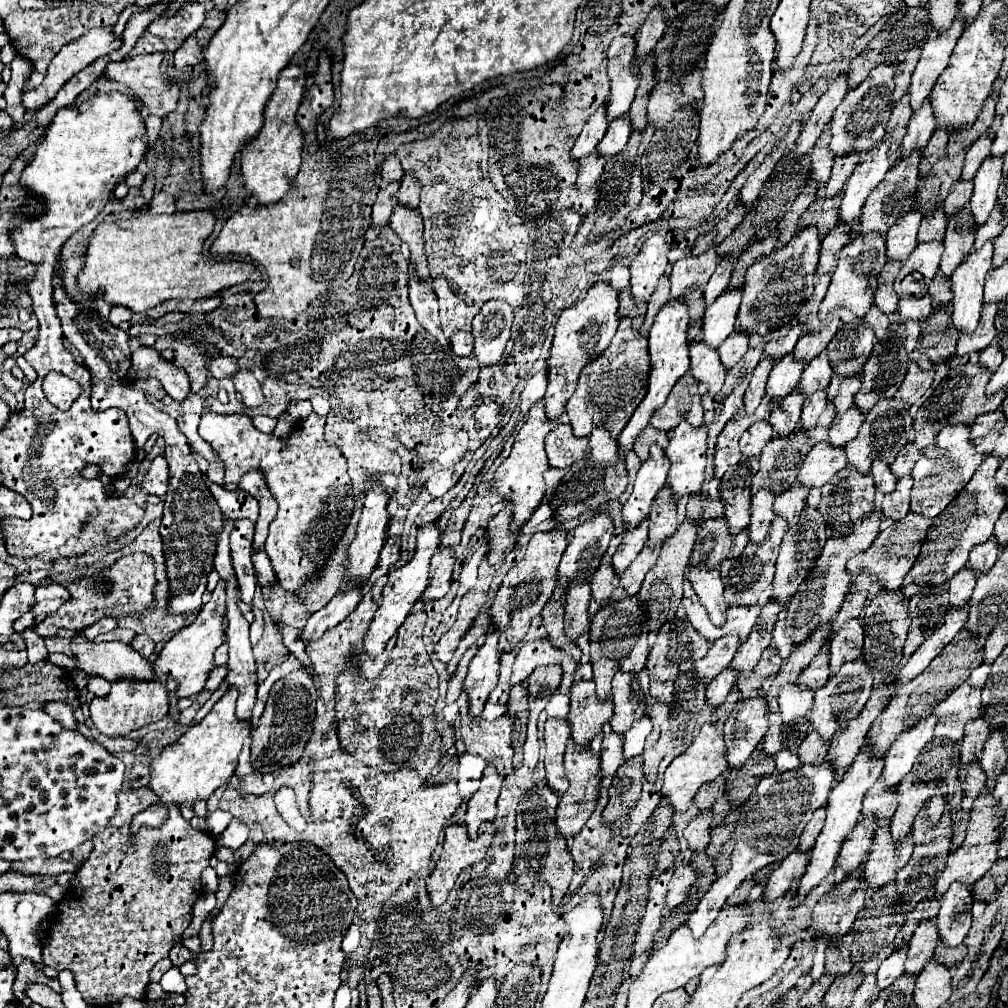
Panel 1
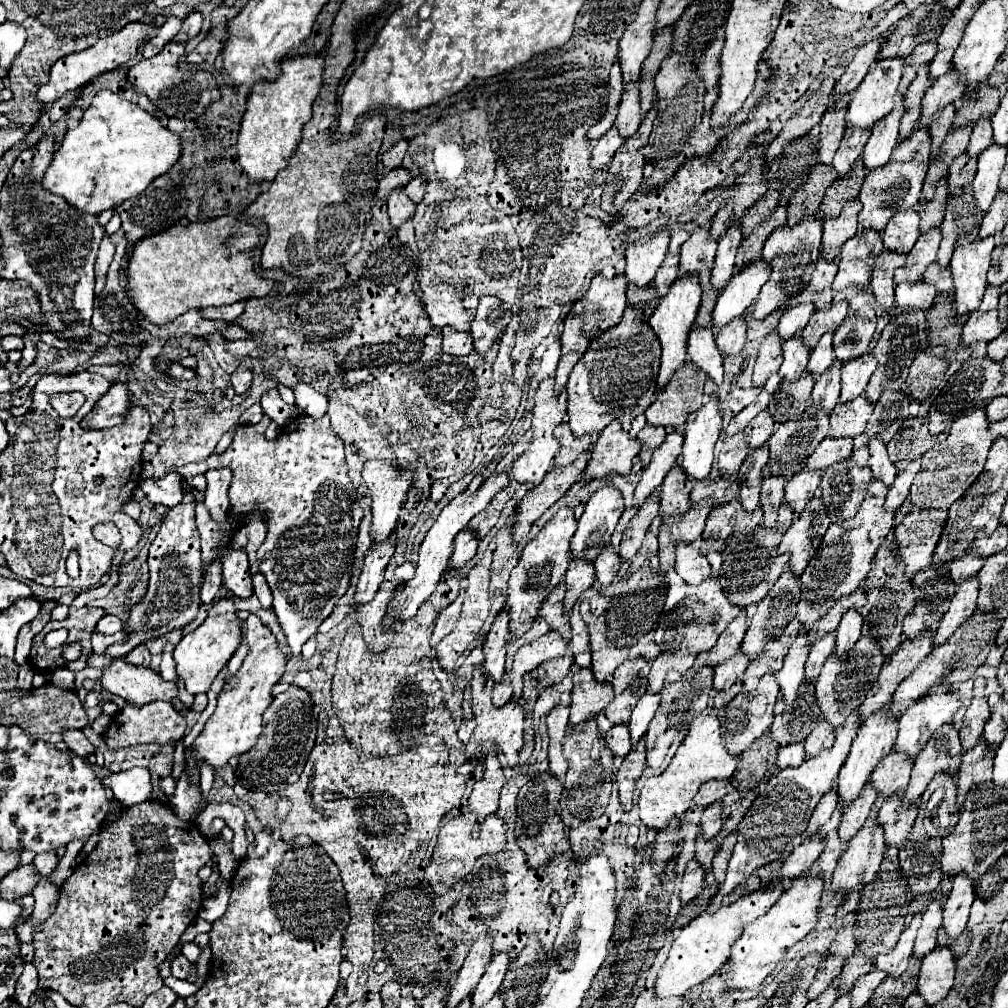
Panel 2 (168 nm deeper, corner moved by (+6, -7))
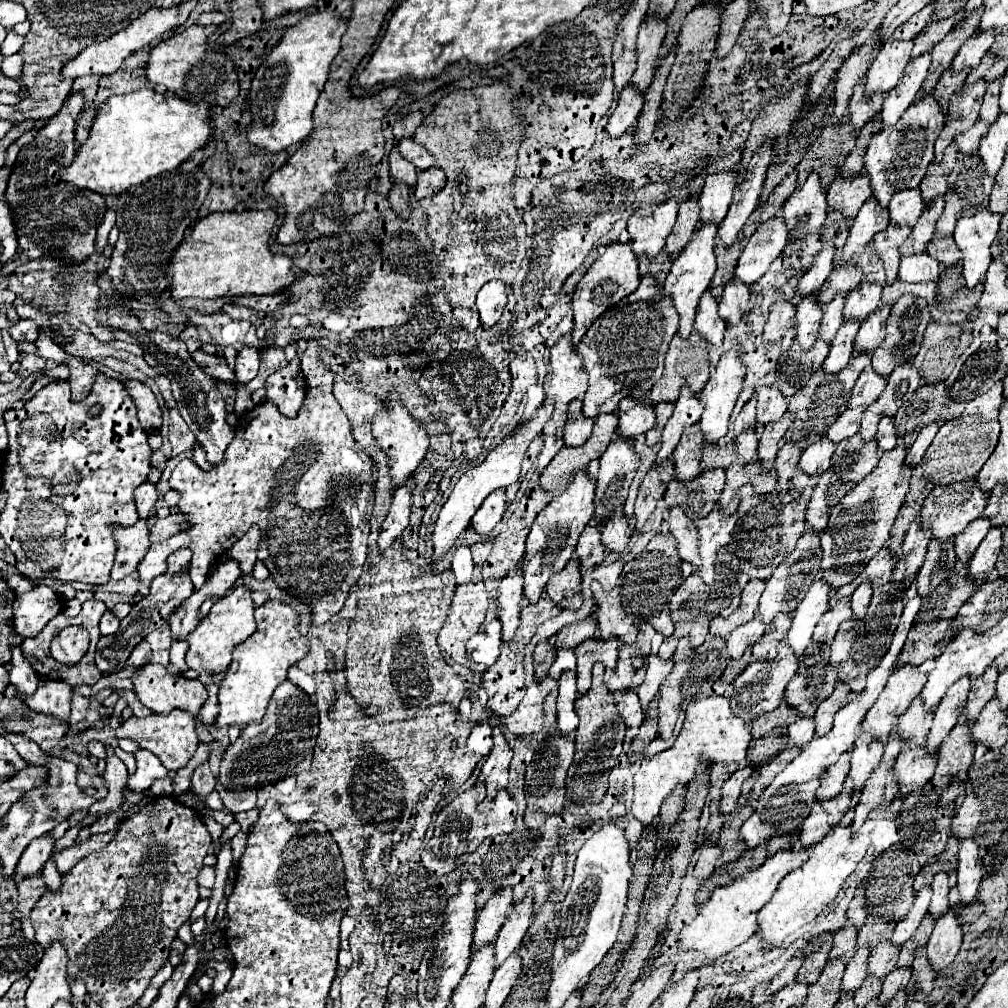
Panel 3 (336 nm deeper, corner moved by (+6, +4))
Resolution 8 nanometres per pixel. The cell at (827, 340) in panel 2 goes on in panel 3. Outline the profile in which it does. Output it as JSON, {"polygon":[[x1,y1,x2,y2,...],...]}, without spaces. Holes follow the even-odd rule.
{"polygon":[[837,295,823,311,823,319,821,319,821,329,819,329,819,339,831,343,831,339,835,337,835,331,839,329,839,325,843,323,843,299,845,295]]}

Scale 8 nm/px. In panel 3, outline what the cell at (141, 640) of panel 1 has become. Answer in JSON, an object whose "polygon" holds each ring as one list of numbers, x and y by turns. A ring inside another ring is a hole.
{"polygon":[[143,639,141,643,135,645,135,649,131,651,129,659,127,659,127,665,129,667,141,667,141,665,147,665,151,661,151,647,149,643]]}

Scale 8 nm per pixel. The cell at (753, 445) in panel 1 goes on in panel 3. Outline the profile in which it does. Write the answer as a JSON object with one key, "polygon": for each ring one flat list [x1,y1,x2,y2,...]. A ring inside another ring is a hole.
{"polygon":[[759,387,757,389,757,423,759,425,767,425,767,423,775,423,783,417,787,409,785,397,773,389,773,387]]}

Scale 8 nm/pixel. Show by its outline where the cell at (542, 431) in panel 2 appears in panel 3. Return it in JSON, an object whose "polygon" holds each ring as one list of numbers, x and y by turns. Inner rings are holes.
{"polygon":[[571,335,561,337,551,347,549,367,551,367,551,383,547,389,545,403,553,401,555,409,541,437,553,435,561,439,567,421,567,405,573,399,583,397,587,391,587,375,583,375,581,371,581,359,577,355,577,349,571,345]]}

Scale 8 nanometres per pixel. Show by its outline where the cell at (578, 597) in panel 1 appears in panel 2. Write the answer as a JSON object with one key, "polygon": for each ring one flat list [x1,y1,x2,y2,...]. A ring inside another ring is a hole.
{"polygon":[[573,558,567,574,565,574,565,586,567,586,567,594,565,594,565,612,573,608,575,600,579,600,579,596,591,588,595,580,595,568,593,562,583,560,583,558]]}

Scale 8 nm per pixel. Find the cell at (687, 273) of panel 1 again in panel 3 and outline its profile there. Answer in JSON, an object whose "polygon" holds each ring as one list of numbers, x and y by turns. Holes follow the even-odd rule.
{"polygon":[[735,169,719,175,709,175,705,179,703,191,699,195,699,223,707,225,721,225,727,209,733,201,733,187,735,187]]}

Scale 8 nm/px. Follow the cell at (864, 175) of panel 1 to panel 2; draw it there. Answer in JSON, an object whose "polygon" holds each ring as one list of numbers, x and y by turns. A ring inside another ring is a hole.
{"polygon":[[897,102,895,108,873,126,871,138,867,140,863,156,861,156,869,170,887,164,887,160,899,140,899,120,901,120,903,112,905,112,905,104]]}

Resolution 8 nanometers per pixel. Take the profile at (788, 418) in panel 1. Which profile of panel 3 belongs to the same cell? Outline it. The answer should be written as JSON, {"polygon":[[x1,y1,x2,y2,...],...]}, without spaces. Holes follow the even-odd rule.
{"polygon":[[817,339,809,351,801,351,801,347,793,341,781,355,775,371,777,389,783,397,791,397,801,391,809,377,823,365,823,359,829,353,829,343]]}

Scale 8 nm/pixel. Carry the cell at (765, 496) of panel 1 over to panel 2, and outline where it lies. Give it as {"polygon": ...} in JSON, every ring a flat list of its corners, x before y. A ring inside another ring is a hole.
{"polygon":[[769,476,763,480,761,486,761,508,763,508,763,526,771,528,777,524,777,510,781,506,785,494,785,478,781,476]]}

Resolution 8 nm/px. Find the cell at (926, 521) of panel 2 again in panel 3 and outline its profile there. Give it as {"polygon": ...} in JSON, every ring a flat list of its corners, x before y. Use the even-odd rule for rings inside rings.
{"polygon":[[973,479,967,481,959,481,959,483,951,483,945,487,935,487,927,499,925,505,921,507,921,525,923,531,931,531,935,541,947,541,947,539,955,539,973,519,977,519,983,513,983,507,987,505,989,493,979,491,979,487,975,487]]}

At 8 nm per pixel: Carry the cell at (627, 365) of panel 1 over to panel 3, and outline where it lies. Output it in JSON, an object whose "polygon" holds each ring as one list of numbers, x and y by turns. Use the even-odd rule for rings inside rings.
{"polygon":[[651,275,641,279,637,291,633,291,619,303,611,305,599,319,595,319,593,327,587,329,587,333,577,345,579,357,583,359,583,371,589,375,589,387,583,399,583,417,595,419,601,413,613,413,613,409,623,397,631,397,635,401,641,401,647,397,647,393,663,373,665,353,667,353,669,341,677,333,677,321,679,317,675,315,675,307,671,307,671,299,663,295,661,287,655,285,655,279]]}

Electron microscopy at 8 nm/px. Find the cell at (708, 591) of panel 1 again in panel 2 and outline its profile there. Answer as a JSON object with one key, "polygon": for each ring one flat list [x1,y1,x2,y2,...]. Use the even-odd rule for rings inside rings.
{"polygon":[[677,542,675,554,677,554,677,562,675,562,677,574,679,574,687,584,699,586,699,584,707,578,707,574,709,574,709,570,711,570,705,554,703,554,701,550,691,548,687,542]]}

